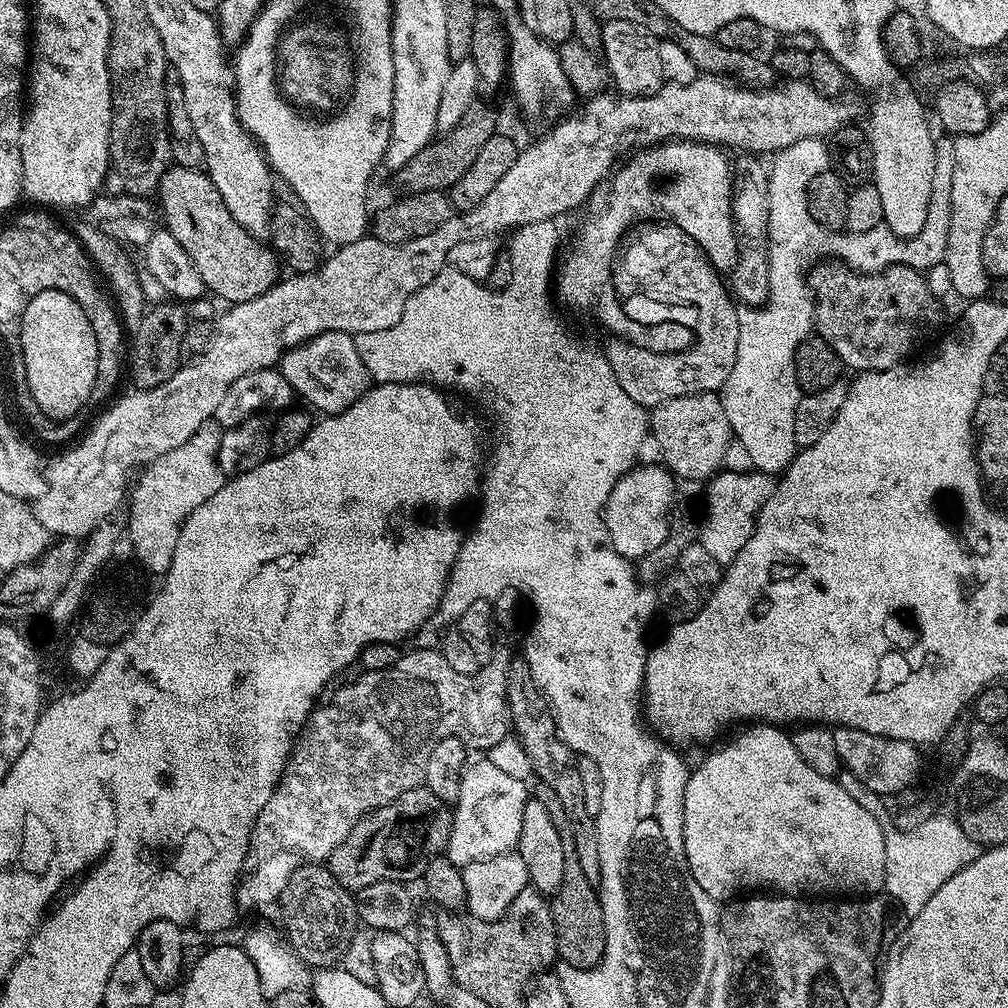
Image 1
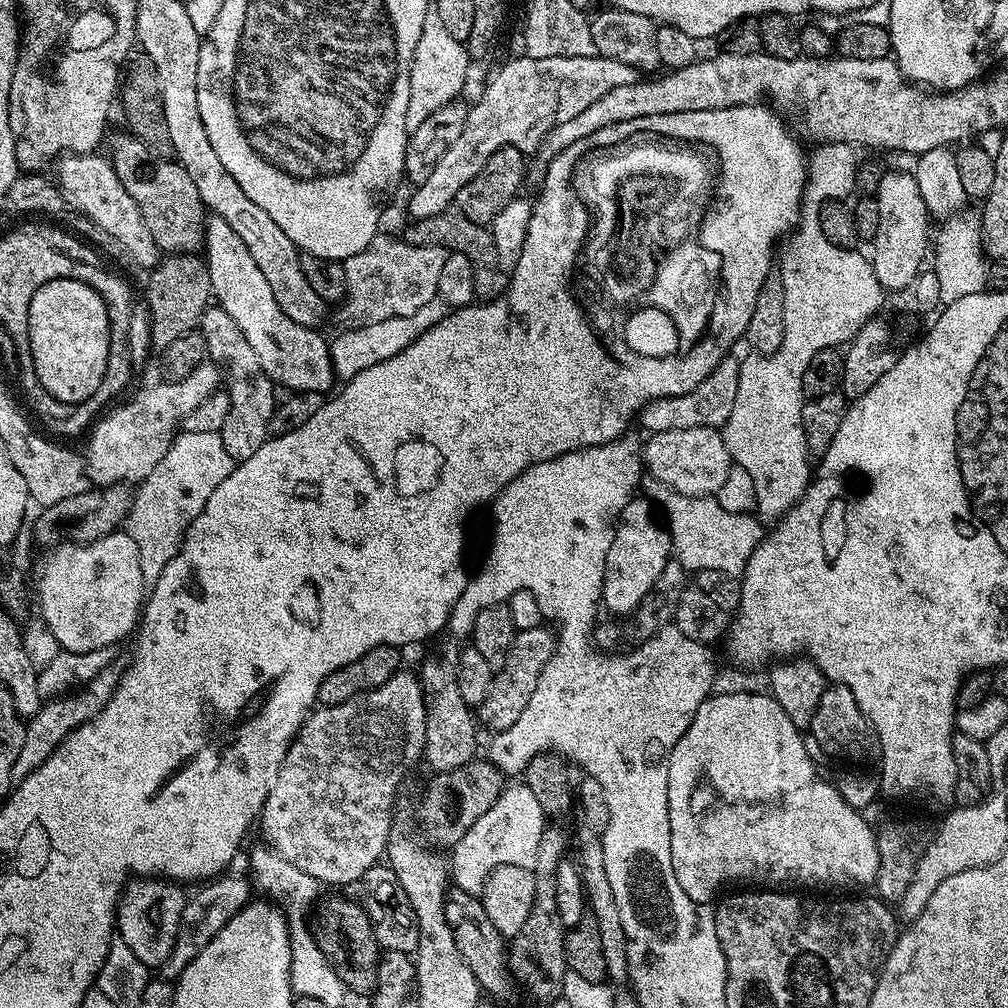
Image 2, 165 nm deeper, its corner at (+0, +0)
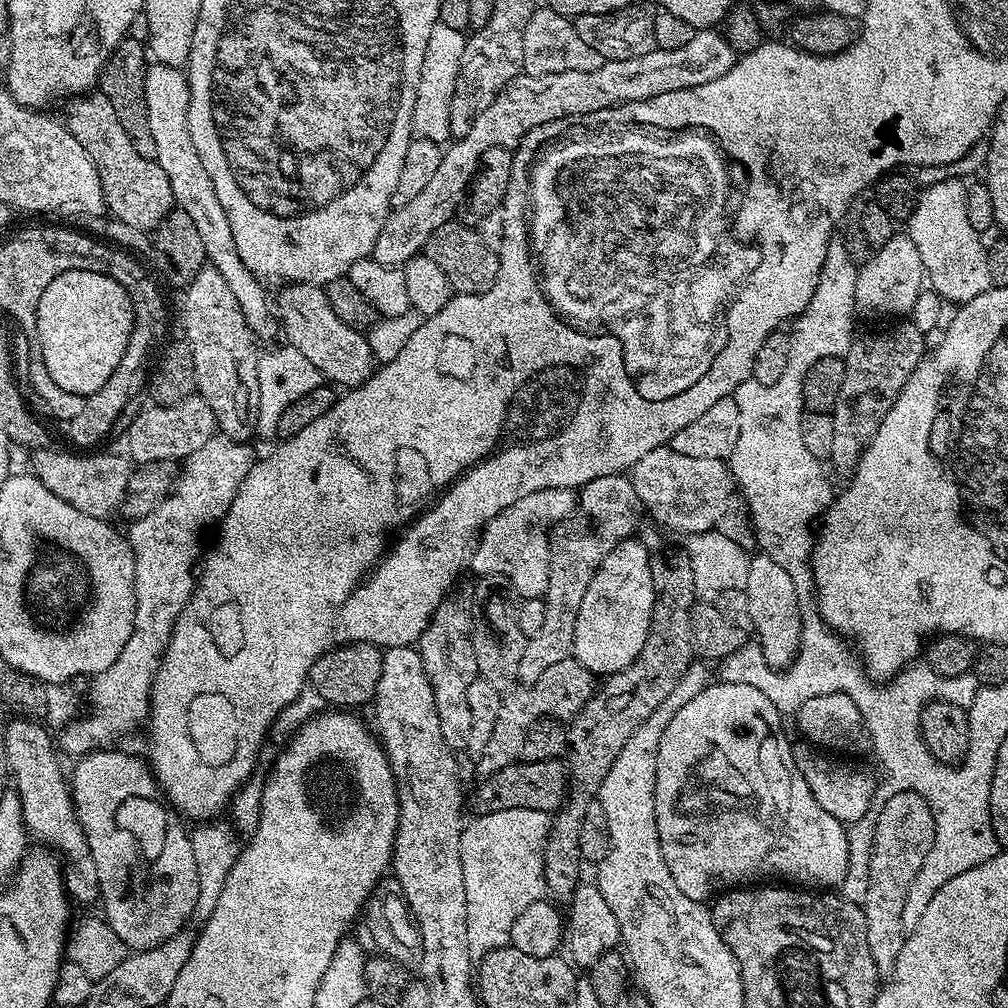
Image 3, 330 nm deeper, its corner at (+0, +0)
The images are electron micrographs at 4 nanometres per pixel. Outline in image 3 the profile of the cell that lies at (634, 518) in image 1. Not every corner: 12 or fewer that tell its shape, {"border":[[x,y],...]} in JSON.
{"border":[[623,540],[578,606],[572,656],[600,678],[638,658],[653,553]]}

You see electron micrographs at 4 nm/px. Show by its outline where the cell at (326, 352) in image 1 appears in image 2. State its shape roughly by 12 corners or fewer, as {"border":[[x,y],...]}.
{"border":[[205,219],[215,303],[272,383],[331,393],[329,341],[282,314],[246,242]]}

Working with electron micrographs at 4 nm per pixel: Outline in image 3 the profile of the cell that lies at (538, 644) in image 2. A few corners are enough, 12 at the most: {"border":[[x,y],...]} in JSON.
{"border":[[627,475],[594,478],[548,534],[546,615],[517,677],[572,656],[578,606],[602,558],[633,539]]}

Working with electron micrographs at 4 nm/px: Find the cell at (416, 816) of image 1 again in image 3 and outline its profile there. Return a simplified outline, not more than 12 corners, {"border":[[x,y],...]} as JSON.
{"border":[[560,760],[517,763],[479,781],[479,815],[555,814],[566,799]]}

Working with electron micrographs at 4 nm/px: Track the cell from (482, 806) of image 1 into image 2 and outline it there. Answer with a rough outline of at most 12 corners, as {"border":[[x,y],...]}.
{"border":[[512,782],[450,849],[480,894],[498,866],[535,869],[546,813]]}

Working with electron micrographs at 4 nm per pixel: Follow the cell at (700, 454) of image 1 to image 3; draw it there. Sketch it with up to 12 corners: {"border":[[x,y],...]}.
{"border":[[655,448],[630,470],[643,511],[710,532],[734,497],[723,460]]}

